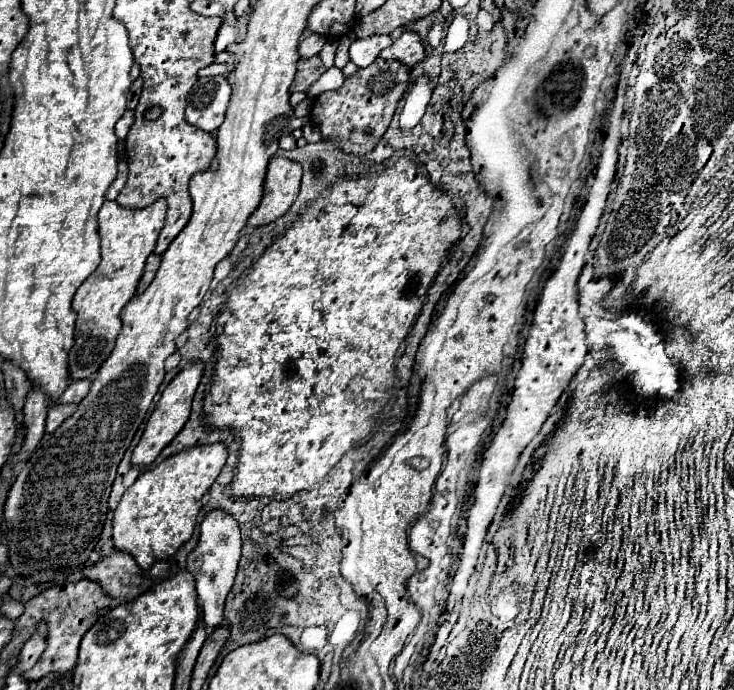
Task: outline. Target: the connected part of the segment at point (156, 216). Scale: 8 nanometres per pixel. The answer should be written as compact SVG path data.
M161 198L143 210L129 210L117 202L105 202L99 210L99 236L101 236L101 264L87 278L73 298L77 312L75 344L69 352L69 376L73 380L93 378L105 358L115 346L121 330L121 308L135 296L137 284L145 270L147 256L155 250L155 242L165 222L167 202Z

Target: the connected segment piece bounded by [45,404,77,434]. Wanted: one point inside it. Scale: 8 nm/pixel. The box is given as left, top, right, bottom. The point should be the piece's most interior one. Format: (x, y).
(57, 413)

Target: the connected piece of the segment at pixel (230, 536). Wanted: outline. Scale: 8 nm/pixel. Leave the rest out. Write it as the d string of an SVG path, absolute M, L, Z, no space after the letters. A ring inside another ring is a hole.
M213 510L201 522L201 534L197 548L189 554L187 570L195 576L195 588L199 604L203 608L203 620L209 628L219 628L223 622L223 604L235 582L237 566L241 558L241 532L239 524L225 510Z

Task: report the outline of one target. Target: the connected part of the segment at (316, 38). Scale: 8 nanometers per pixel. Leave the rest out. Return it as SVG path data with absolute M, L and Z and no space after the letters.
M311 34L311 36L307 36L303 42L300 42L298 52L301 54L301 58L309 58L309 56L319 54L321 48L323 48L323 44L325 44L325 38L323 38L323 36Z

